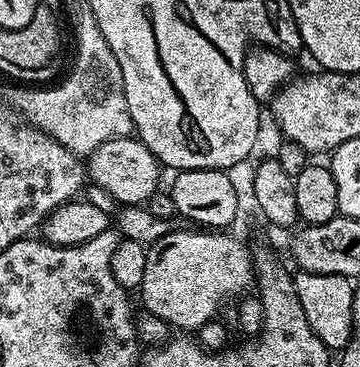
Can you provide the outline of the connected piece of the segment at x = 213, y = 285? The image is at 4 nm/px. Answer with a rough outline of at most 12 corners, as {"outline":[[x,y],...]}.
{"outline":[[175,230],[150,243],[143,302],[198,331],[251,282],[248,243]]}

